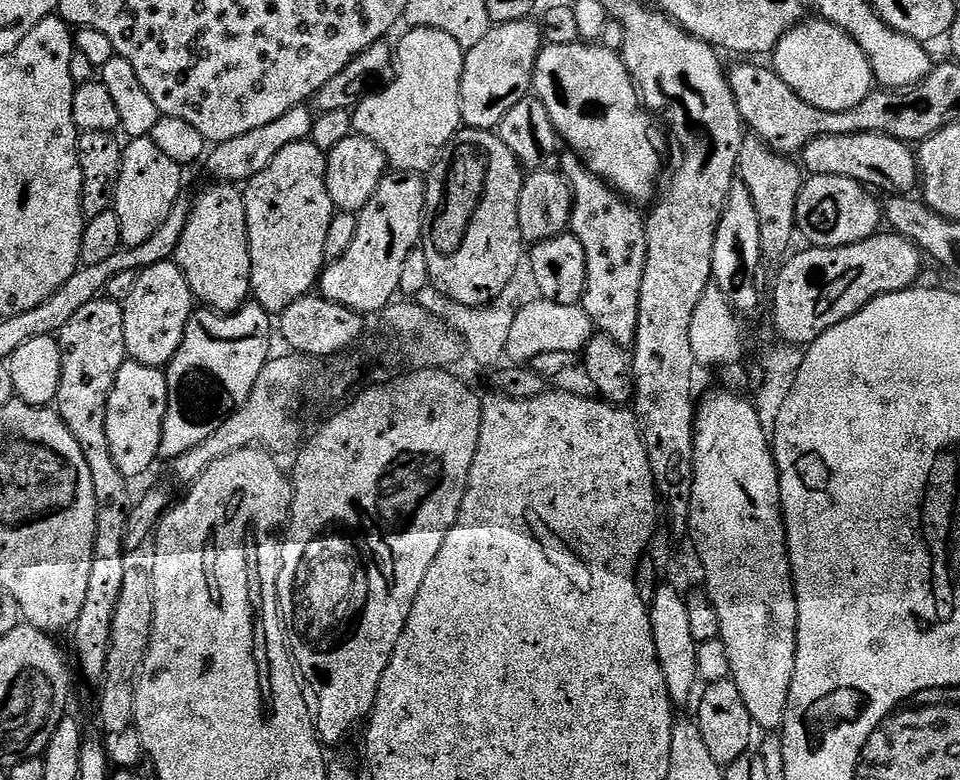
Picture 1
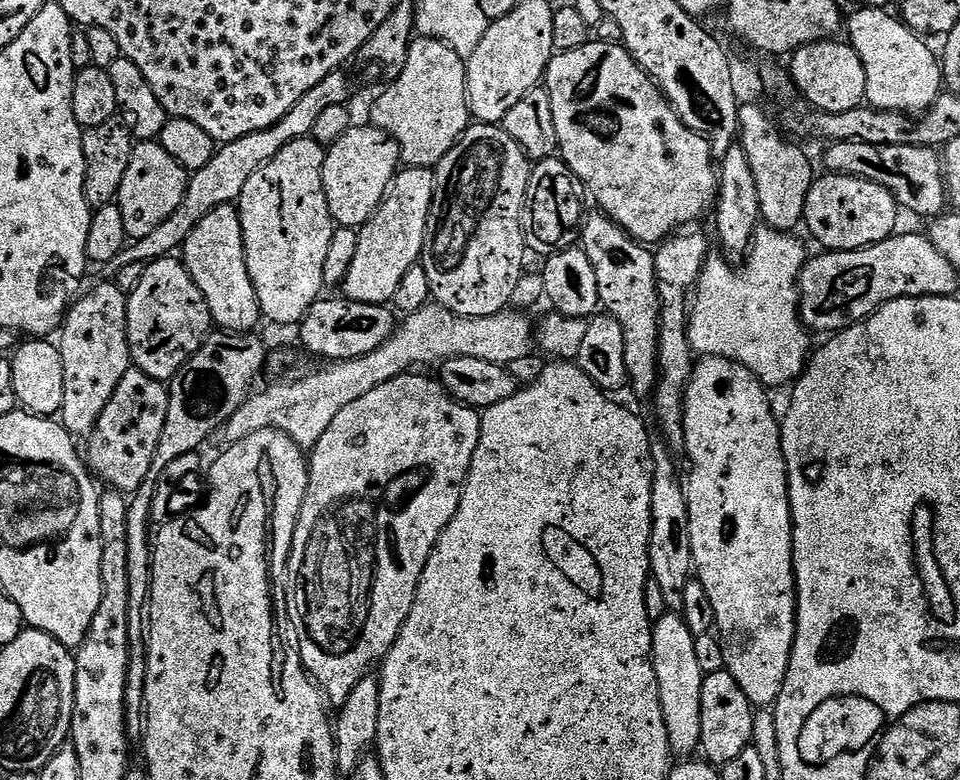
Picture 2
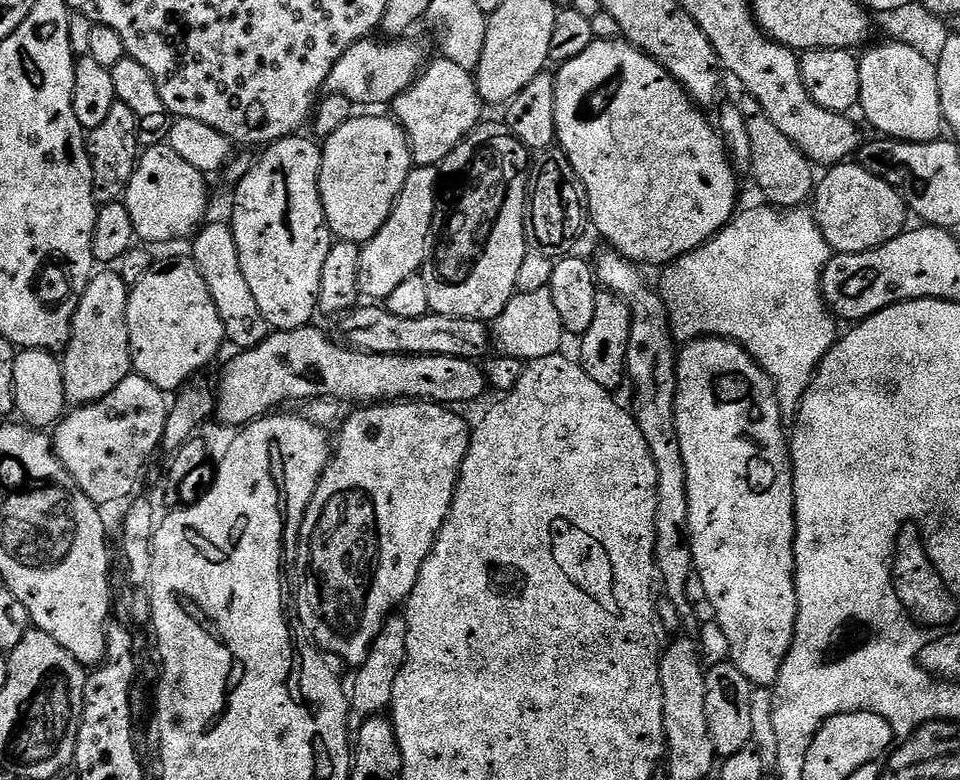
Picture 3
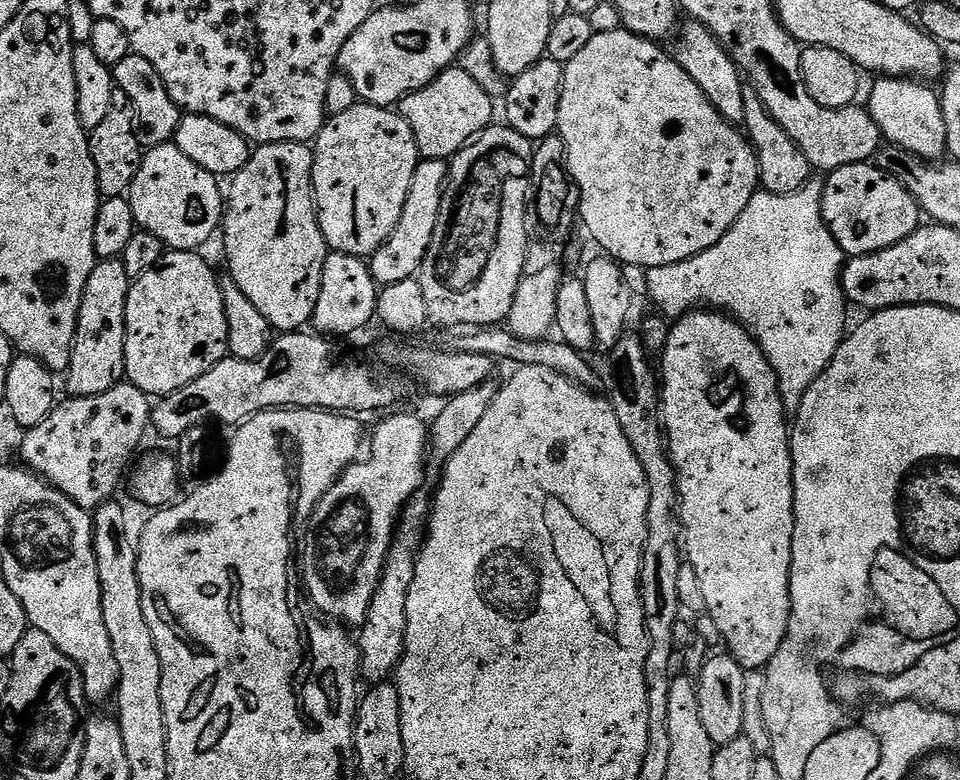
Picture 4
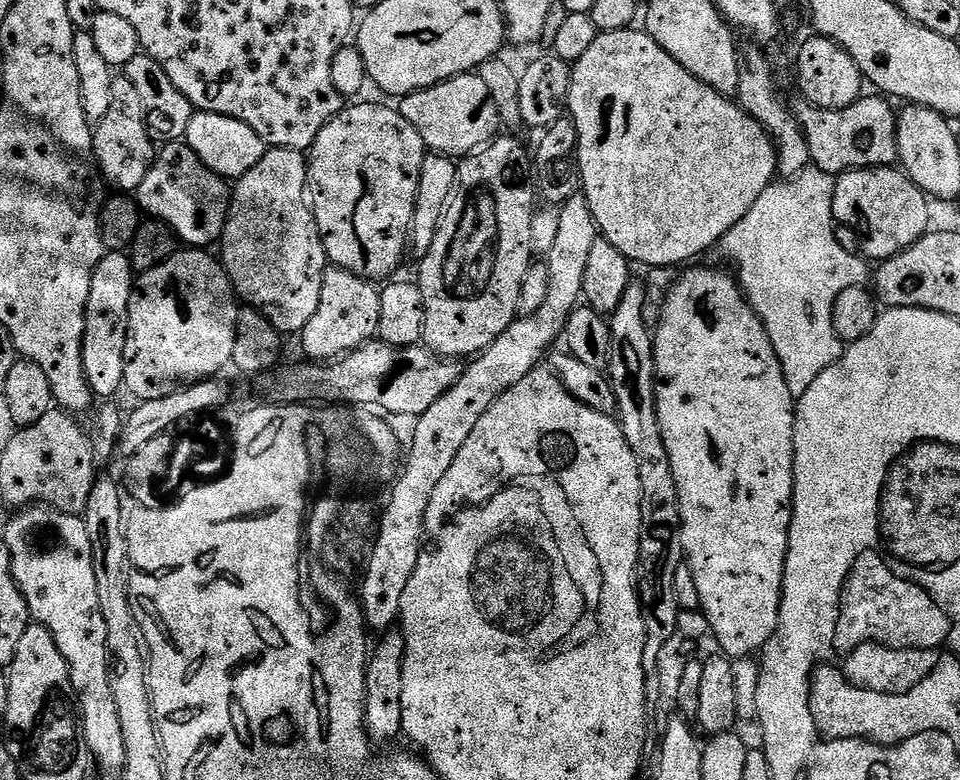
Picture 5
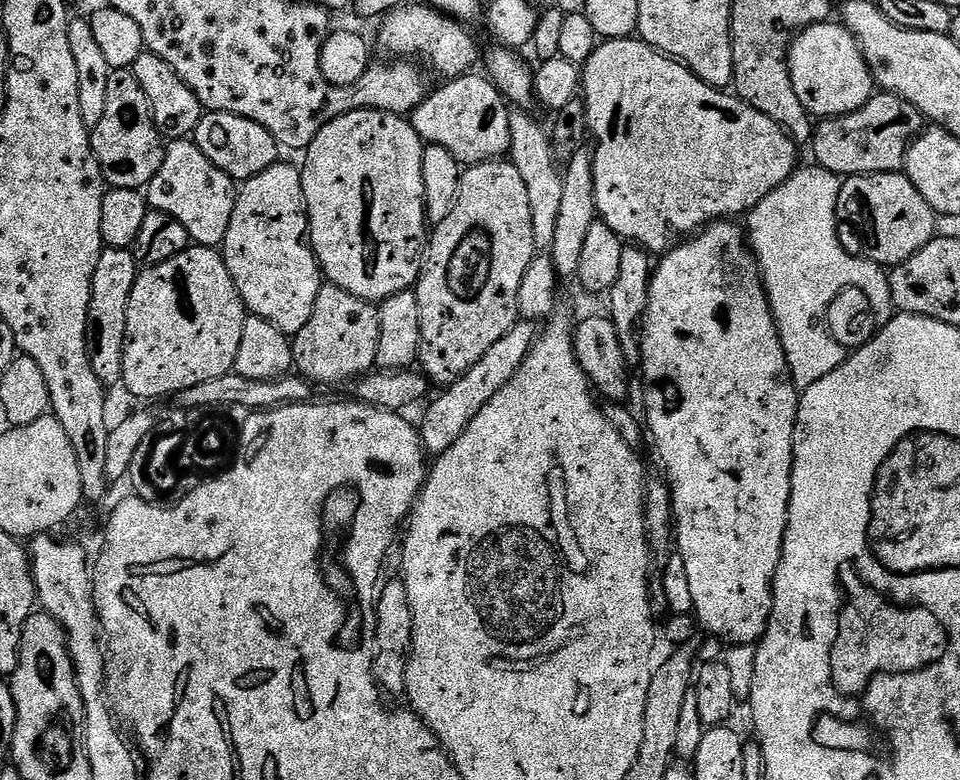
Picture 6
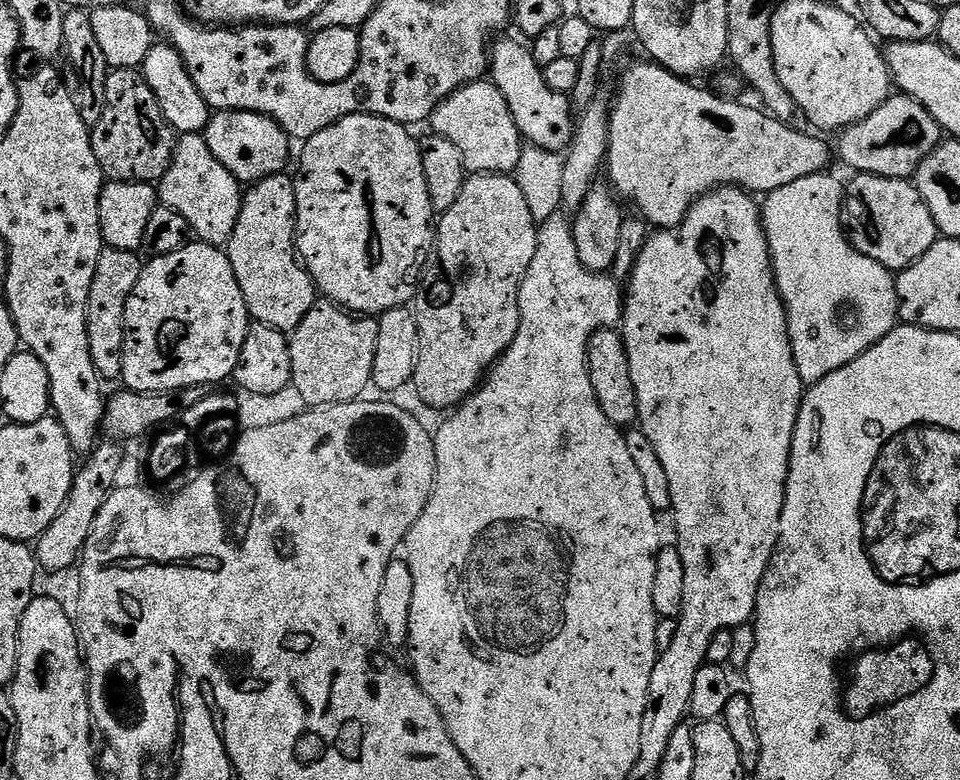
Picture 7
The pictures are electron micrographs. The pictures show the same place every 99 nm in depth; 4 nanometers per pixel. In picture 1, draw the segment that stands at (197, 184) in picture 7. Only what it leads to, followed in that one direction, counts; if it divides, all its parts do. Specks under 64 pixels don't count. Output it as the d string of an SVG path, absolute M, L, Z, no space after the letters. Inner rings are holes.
M132 138L123 145L124 157L120 167L120 177L116 183L114 211L118 226L122 226L121 245L137 248L166 222L170 210L181 199L180 187L184 184L181 165L175 164L150 138Z

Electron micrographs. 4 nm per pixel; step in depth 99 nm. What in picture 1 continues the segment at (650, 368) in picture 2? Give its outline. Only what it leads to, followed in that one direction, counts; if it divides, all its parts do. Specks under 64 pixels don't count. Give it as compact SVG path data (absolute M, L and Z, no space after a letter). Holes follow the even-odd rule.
M575 154L567 155L559 157L558 168L572 188L571 235L576 236L578 242L582 242L582 250L586 250L588 291L582 307L588 313L596 330L599 330L614 342L618 342L624 348L631 349L636 342L642 274L646 270L646 258L648 257L646 220L643 215L639 216L636 213L639 211L629 201L625 200L619 192L609 188L593 172L589 172Z

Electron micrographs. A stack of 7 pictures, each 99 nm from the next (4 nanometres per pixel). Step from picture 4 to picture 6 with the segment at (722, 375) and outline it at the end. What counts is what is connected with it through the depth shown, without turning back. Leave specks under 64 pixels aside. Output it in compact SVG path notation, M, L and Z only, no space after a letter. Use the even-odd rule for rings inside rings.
M717 220L708 225L706 228L700 229L691 238L685 239L683 242L676 245L674 248L669 248L667 252L659 257L658 263L655 265L652 273L652 281L650 282L650 292L648 301L646 302L646 310L644 311L644 319L642 327L638 332L640 341L640 363L638 371L645 376L644 380L644 412L642 411L643 419L646 421L646 432L656 443L656 452L660 455L660 460L664 463L663 475L666 477L668 486L672 490L672 515L674 517L674 548L682 558L682 563L686 566L686 578L690 581L690 595L694 597L694 606L692 612L695 619L698 621L701 629L705 628L705 633L708 636L717 636L719 640L733 644L756 644L764 631L768 629L768 619L772 613L772 583L776 577L776 571L780 565L780 555L784 549L784 535L788 529L788 503L790 502L790 494L792 493L792 455L794 454L794 426L796 425L796 415L798 414L798 406L800 405L800 397L796 383L792 380L790 374L790 366L786 362L786 354L782 350L782 338L776 329L776 323L772 317L770 310L770 302L768 295L764 289L764 282L760 279L760 266L756 263L756 258L752 254L752 249L746 239L746 232L743 227L740 228L736 222L728 220Z

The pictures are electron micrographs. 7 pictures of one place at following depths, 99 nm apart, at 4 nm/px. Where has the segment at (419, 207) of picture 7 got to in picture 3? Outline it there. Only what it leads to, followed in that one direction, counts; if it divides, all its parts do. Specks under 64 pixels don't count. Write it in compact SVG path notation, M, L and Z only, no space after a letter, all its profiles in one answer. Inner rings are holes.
M353 115L346 126L334 130L323 141L320 153L320 201L324 207L324 217L328 228L336 240L354 242L361 246L368 243L382 230L386 218L390 218L392 207L398 194L413 170L412 151L408 145L408 135L395 119L384 116Z

